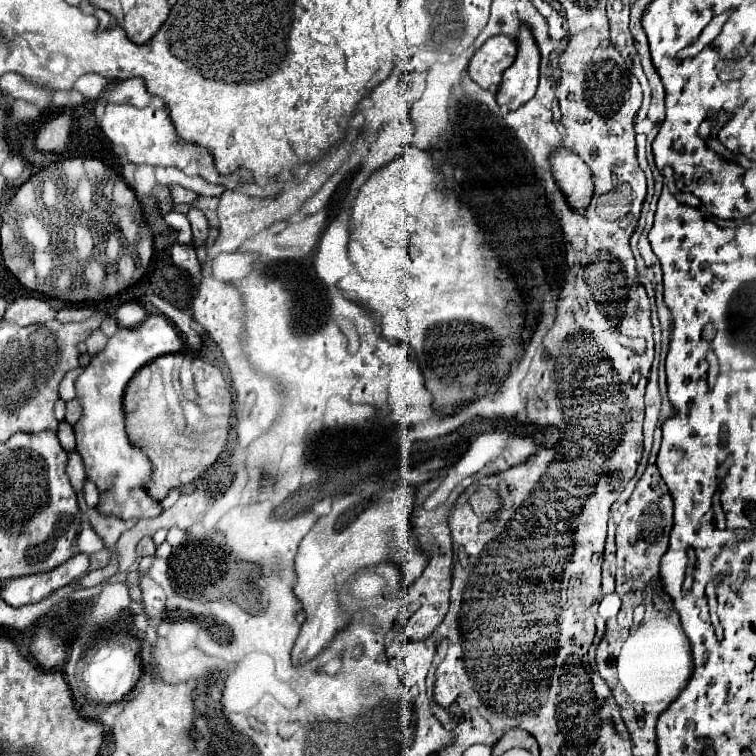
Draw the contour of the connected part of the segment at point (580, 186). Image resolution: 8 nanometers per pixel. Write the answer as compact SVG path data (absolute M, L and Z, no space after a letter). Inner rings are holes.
M565 149L555 151L555 155L551 157L551 165L553 175L571 207L585 209L593 195L593 179L589 167L577 155L567 153Z

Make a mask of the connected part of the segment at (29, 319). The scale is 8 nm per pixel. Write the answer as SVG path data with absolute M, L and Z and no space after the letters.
M17 299L9 305L9 309L5 311L5 319L19 323L21 327L27 325L35 325L35 323L45 323L49 319L55 317L55 309L49 307L45 301L41 299Z

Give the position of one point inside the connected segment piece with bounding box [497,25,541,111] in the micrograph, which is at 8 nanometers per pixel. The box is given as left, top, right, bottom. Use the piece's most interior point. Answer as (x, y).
(519, 82)

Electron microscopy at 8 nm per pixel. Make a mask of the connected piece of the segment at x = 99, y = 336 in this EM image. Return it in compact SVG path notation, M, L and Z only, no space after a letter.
M95 329L95 333L85 339L85 345L87 345L87 353L93 357L99 351L103 351L103 347L107 345L107 335L103 335L103 331Z

